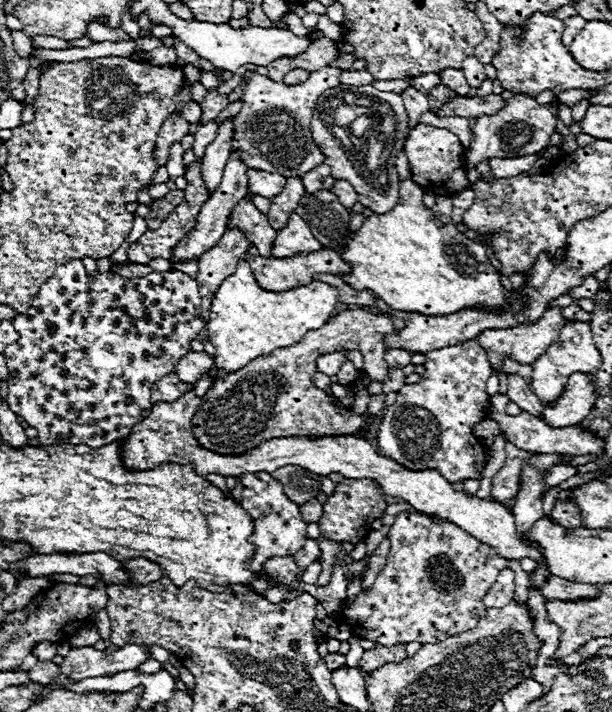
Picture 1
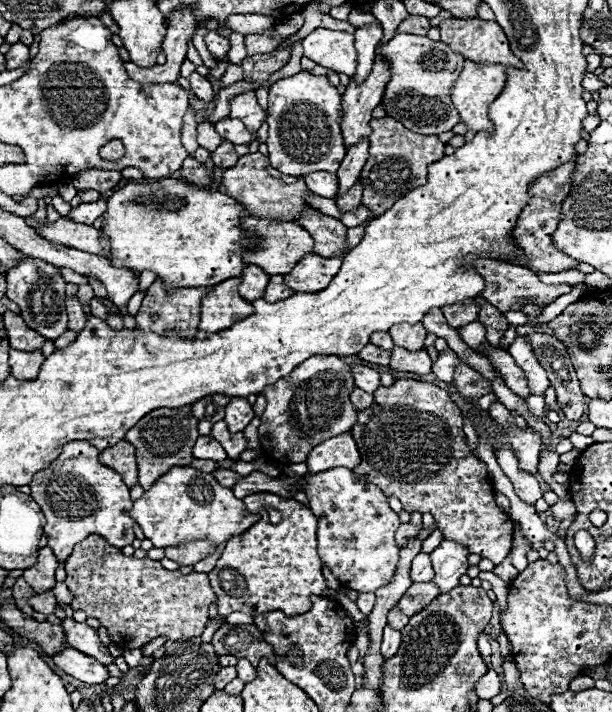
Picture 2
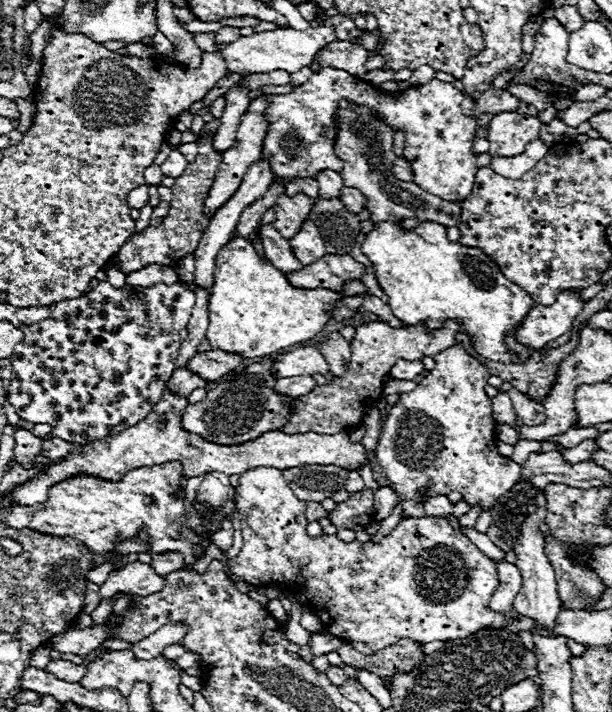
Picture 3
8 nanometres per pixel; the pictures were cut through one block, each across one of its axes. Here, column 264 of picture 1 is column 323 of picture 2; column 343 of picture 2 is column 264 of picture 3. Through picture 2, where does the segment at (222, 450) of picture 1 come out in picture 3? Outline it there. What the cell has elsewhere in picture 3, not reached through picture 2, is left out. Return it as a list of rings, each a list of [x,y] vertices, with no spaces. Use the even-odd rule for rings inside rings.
[[[272,360],[254,362],[246,366],[240,374],[234,374],[232,378],[220,382],[216,388],[212,388],[206,394],[204,400],[190,404],[186,408],[182,416],[182,428],[202,436],[206,442],[214,442],[222,446],[244,444],[266,432],[282,430],[288,424],[288,418],[292,414],[292,404],[298,398],[282,396],[274,390],[278,378],[272,374],[272,364],[274,364]]]

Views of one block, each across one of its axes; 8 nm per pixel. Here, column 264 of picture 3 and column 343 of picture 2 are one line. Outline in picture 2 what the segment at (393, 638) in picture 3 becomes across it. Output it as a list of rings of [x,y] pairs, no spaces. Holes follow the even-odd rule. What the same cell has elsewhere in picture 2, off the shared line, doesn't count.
[[[332,468],[328,472],[314,474],[308,478],[304,490],[310,500],[310,510],[318,518],[318,554],[332,574],[342,582],[342,586],[356,592],[376,592],[378,588],[386,586],[388,580],[394,578],[398,564],[400,548],[394,542],[394,532],[400,526],[400,520],[398,514],[390,510],[384,492],[348,468]]]

